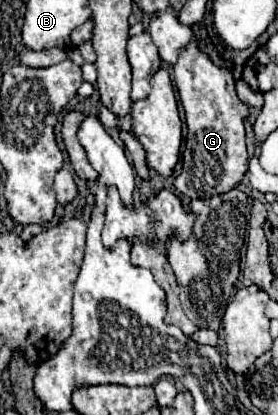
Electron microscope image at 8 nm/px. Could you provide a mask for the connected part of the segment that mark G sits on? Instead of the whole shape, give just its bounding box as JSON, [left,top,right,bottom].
[174,43,248,199]

